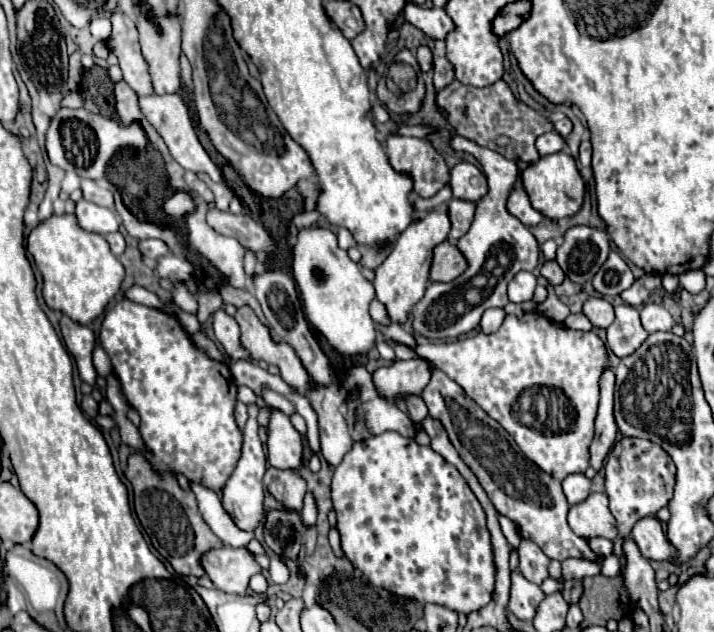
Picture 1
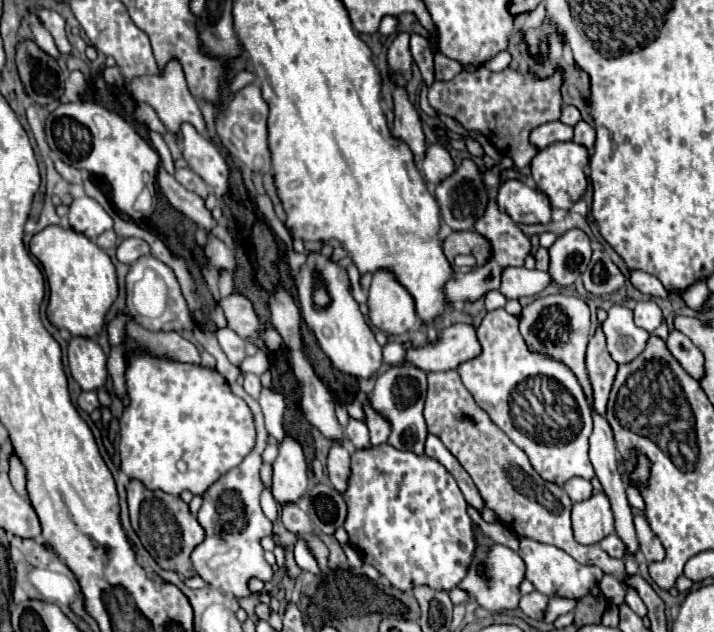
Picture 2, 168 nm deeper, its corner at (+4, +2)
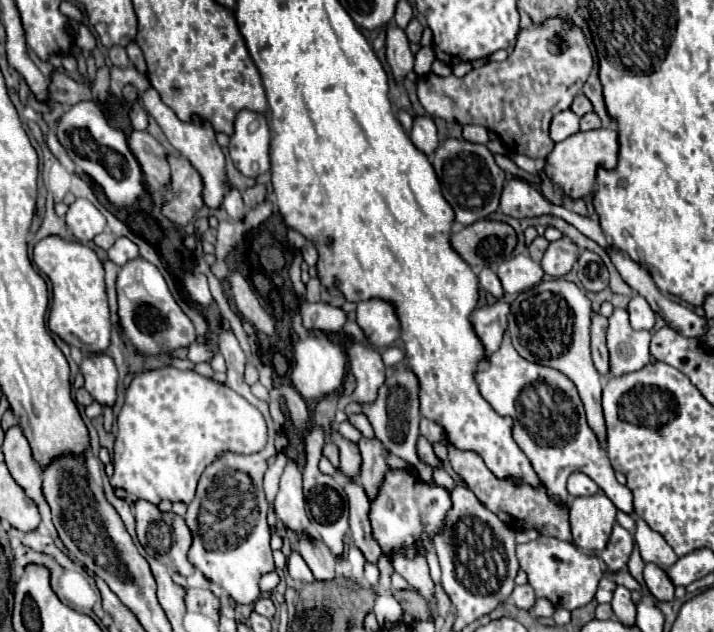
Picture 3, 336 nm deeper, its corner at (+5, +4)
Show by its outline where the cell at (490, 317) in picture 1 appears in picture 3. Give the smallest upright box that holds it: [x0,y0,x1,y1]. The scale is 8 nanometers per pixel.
[479,268,503,300]

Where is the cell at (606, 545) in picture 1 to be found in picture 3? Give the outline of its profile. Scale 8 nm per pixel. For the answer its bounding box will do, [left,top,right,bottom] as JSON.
[601,524,633,572]

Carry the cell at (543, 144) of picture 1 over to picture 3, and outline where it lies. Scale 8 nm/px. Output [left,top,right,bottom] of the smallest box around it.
[549,110,579,142]

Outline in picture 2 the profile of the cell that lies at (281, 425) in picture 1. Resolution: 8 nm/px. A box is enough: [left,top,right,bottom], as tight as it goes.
[272,436,308,506]

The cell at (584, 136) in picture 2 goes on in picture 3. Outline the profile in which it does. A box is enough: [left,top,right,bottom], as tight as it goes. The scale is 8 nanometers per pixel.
[581,112,601,132]

